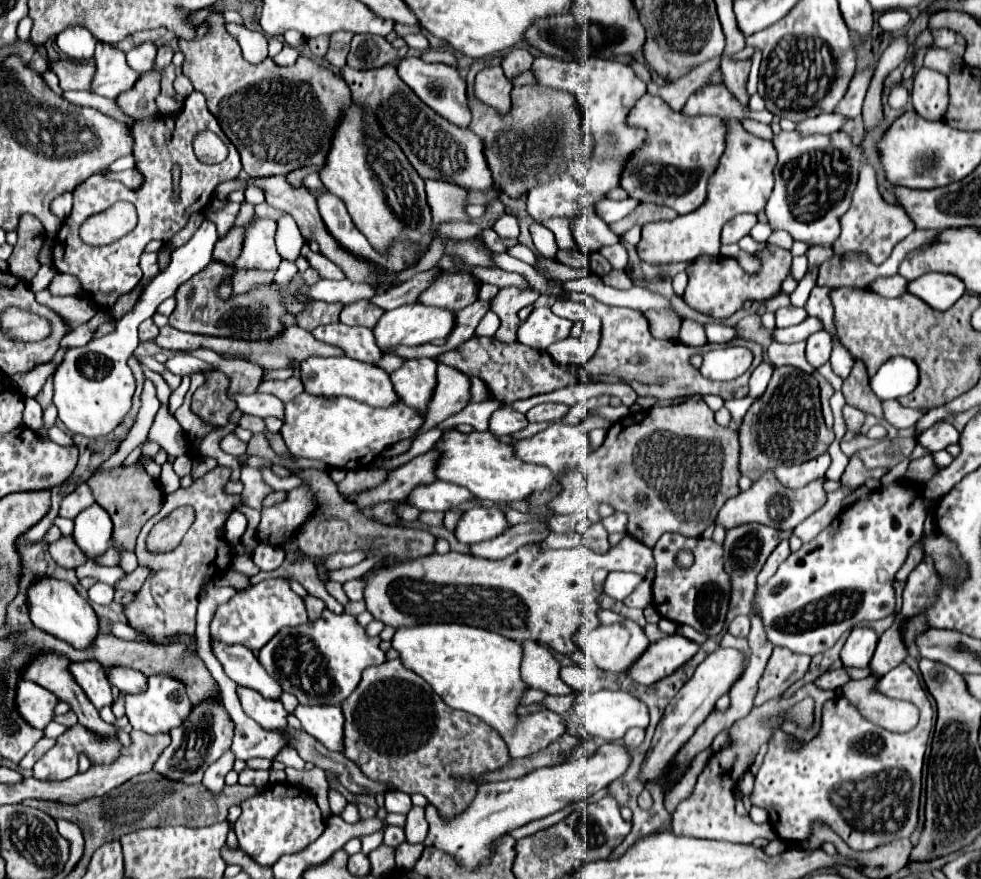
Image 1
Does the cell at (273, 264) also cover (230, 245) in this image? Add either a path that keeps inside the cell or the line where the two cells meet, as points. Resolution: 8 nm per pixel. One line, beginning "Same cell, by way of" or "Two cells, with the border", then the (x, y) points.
Two cells, with the border (230, 265), (240, 254), (244, 231), (259, 219)

